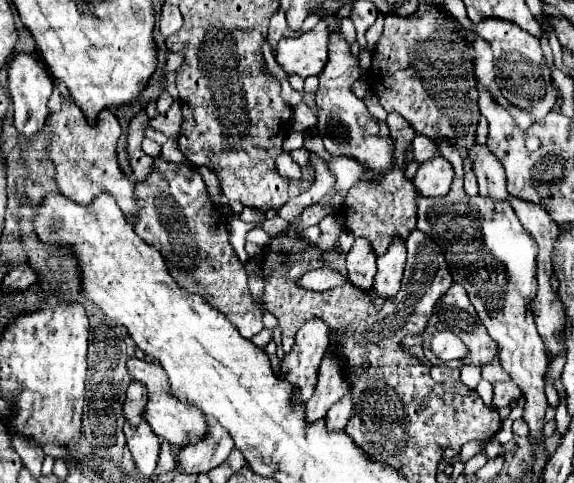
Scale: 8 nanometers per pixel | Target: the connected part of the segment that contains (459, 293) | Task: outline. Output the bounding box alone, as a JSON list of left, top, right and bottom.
[421,285,497,367]

